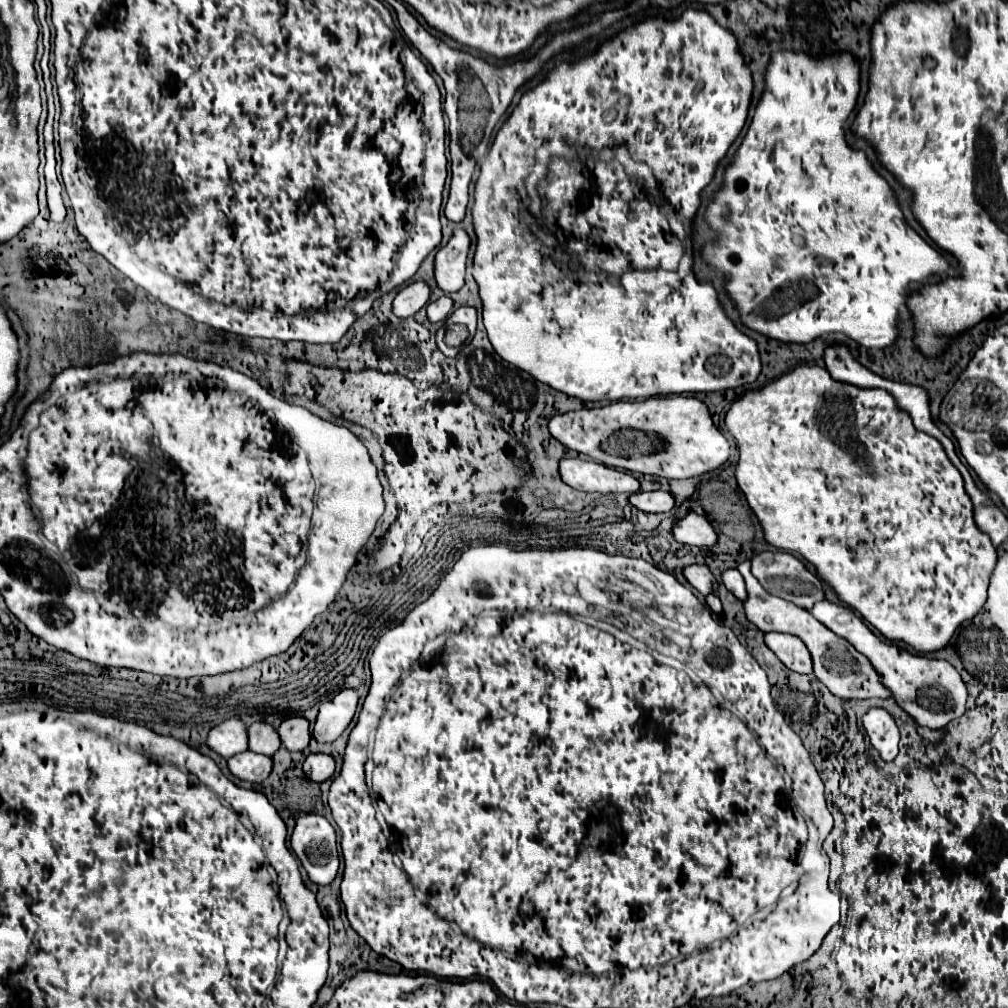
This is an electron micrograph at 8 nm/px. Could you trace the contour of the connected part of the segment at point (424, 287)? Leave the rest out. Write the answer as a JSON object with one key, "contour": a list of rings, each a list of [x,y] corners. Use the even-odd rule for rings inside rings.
{"contour":[[[417,281],[401,289],[393,301],[393,313],[399,315],[401,319],[415,315],[423,305],[429,303],[431,287],[425,281]]]}

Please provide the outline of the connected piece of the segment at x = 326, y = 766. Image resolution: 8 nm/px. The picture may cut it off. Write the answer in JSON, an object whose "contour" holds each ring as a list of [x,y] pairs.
{"contour":[[[309,753],[303,763],[303,771],[311,781],[323,783],[335,773],[335,759],[325,753]]]}

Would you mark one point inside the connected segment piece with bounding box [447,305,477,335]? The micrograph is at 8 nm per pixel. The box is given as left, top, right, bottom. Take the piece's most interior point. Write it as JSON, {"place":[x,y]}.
{"place":[468,315]}

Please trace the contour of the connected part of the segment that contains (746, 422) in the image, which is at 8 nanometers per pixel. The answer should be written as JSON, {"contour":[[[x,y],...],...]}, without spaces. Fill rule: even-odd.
{"contour":[[[795,367],[793,371],[781,375],[779,379],[771,381],[761,389],[749,390],[743,393],[731,405],[731,409],[725,415],[725,425],[729,433],[735,437],[739,445],[739,463],[737,463],[737,483],[741,491],[747,497],[749,507],[757,515],[765,539],[775,545],[777,549],[797,553],[809,563],[817,567],[819,577],[829,583],[843,603],[851,605],[855,611],[861,613],[861,617],[871,623],[875,629],[879,629],[887,639],[891,641],[905,641],[919,653],[933,653],[941,647],[945,647],[959,627],[961,621],[971,619],[985,603],[987,599],[987,587],[989,577],[995,569],[997,551],[991,545],[989,537],[981,533],[973,521],[973,505],[969,495],[963,489],[963,477],[961,473],[951,465],[947,455],[943,453],[943,447],[933,437],[927,437],[925,433],[917,431],[907,413],[897,409],[891,395],[887,395],[883,389],[859,389],[847,383],[833,381],[827,373],[827,369],[821,367]]]}

